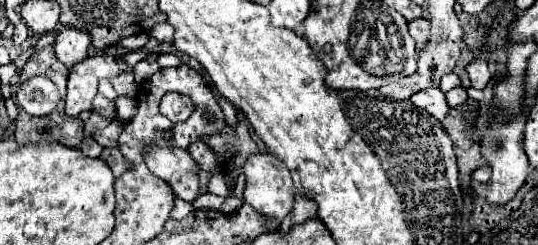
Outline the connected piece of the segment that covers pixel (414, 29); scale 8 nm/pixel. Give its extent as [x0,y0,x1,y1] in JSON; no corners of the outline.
[407,18,429,50]

